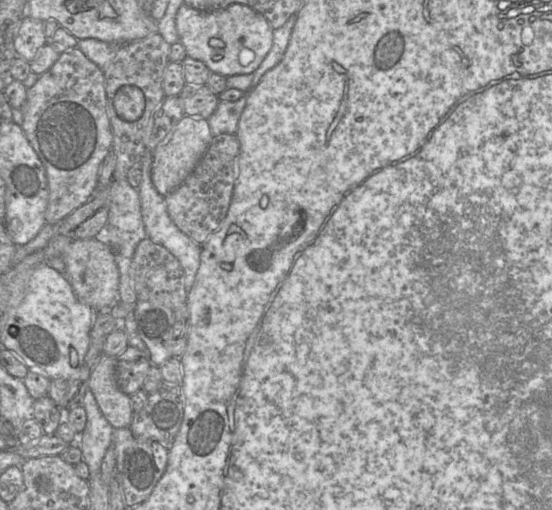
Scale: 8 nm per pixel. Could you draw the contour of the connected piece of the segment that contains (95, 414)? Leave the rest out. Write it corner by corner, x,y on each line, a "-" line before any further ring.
89,389
82,400
87,423
76,444
82,451
82,460
88,465
90,476
101,474
101,464
112,444
114,428
102,414
94,394

